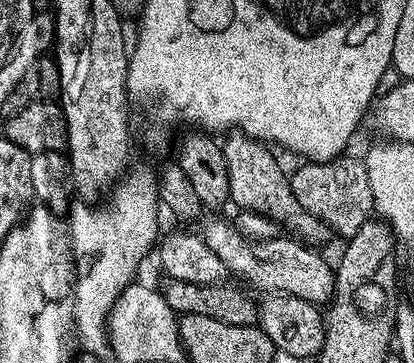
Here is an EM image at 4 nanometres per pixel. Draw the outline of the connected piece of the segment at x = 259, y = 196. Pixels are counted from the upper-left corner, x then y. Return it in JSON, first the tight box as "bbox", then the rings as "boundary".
{"bbox":[222,131,330,247],"boundary":[[[239,131],[229,132],[225,137],[228,138],[222,141],[222,150],[228,172],[228,196],[231,204],[236,204],[237,210],[240,211],[261,213],[264,217],[270,217],[301,242],[320,247],[320,244],[330,237],[329,227],[314,215],[307,213],[302,203],[294,199],[289,174],[286,169],[284,173],[279,159],[271,153],[273,150],[265,142],[256,141]]]}

